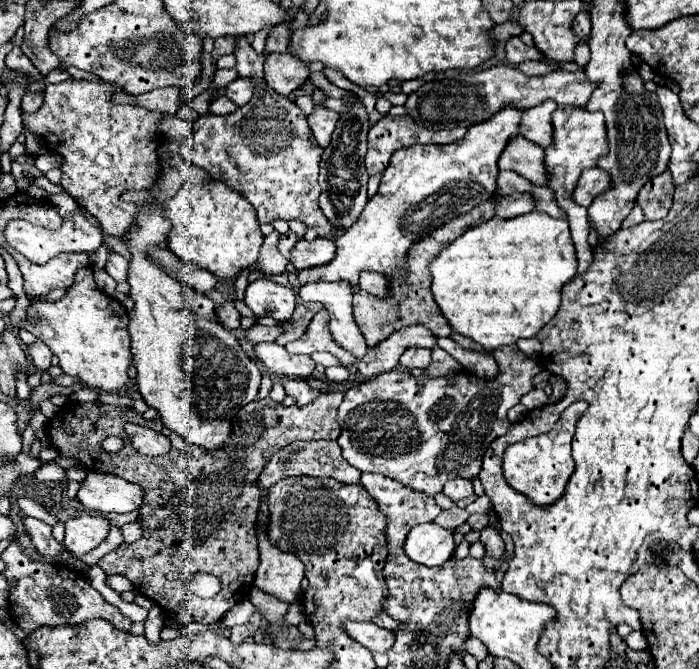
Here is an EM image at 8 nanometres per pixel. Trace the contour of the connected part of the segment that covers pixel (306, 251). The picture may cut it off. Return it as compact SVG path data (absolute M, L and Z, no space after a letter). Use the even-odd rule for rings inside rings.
M320 236L314 242L300 240L292 250L290 262L294 264L296 270L314 268L320 264L328 264L334 258L334 250L336 248L332 244L332 236Z

